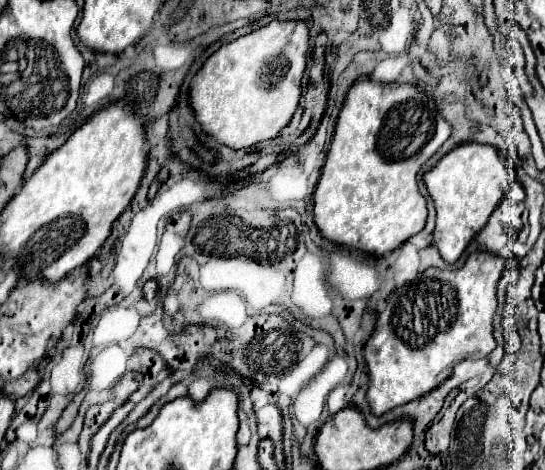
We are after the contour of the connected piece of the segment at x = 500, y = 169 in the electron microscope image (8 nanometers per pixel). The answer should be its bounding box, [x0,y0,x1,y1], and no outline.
[423,143,509,263]

